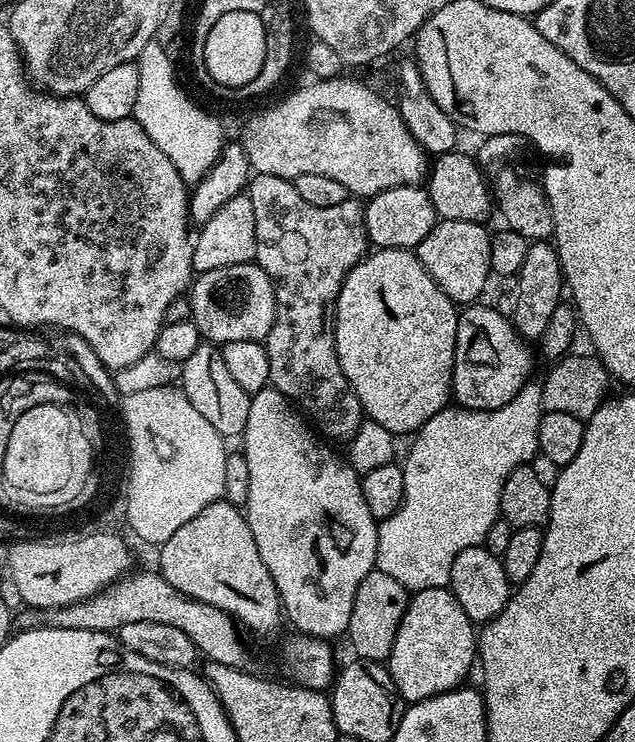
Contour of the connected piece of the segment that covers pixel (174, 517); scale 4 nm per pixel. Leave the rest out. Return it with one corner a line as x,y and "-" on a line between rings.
167,386
158,389
139,391
138,394
130,394
123,397
124,403
124,427
123,431
130,435
135,448
135,472
132,474
132,490
131,490
131,513
126,517
126,523
132,527
132,532
140,540
145,540
148,544
159,546
165,544
170,538
170,534
174,534
174,530
178,530
181,526
186,526
186,522
190,522
198,514
202,514
202,510
206,510
206,506
210,506
216,500
221,499
226,486
226,458
229,449
224,448
226,444
225,437
218,434
218,430
214,430
214,426
210,426
210,422
206,422
206,418
202,418
202,414
198,414
198,410
194,410
194,406
190,402
190,398
186,398
183,390
176,386

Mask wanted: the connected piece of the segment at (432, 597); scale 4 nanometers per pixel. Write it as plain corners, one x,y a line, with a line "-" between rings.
451,587
411,593
386,661
390,678
405,705
461,687
477,660
477,625
472,623
466,610
462,610
462,602
458,602

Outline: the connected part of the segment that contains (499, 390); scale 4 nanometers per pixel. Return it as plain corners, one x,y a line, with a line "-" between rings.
484,302
465,307
458,315
458,334
456,335
456,369
452,372
452,396
462,408
490,410
501,408
522,390
522,386
533,375
532,352
529,345
516,333
511,319
496,308
487,308

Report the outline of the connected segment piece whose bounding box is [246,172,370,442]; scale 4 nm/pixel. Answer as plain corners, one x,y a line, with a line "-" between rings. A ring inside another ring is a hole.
261,172
255,173
249,179
246,195
248,195
250,203
254,206
255,263
259,264
262,270
266,270
266,274
272,280
274,294
276,295
276,317
274,318
274,326
270,326
270,334
266,341
268,357
270,358
271,387
277,388
286,399
291,400
293,405
307,417
311,427
321,437
329,436
332,440
348,442
355,435
356,431
358,431
366,417
363,406
358,402
358,394
354,394
354,390
350,386
346,374
342,374
342,366
338,362
338,354
336,353
336,303
338,302
338,294
342,290
342,282
346,278
346,274
350,274
352,267
364,259
370,248
368,234
366,232
366,222
364,221
364,204
359,199
350,198
346,202
338,202
338,206
326,206
325,208
322,206
310,206
310,202
304,201
298,195
298,190
293,181
283,180
280,176
262,174

